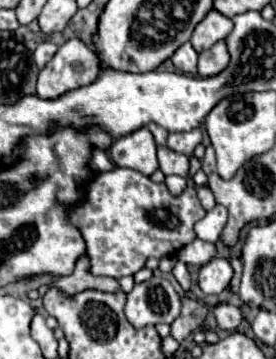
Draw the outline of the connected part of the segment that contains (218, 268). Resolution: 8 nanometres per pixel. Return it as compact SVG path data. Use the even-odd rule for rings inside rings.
M213 259L199 271L199 287L205 293L221 293L233 277L233 267L225 259Z

